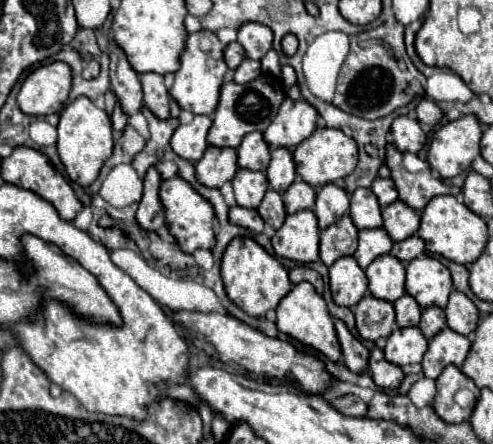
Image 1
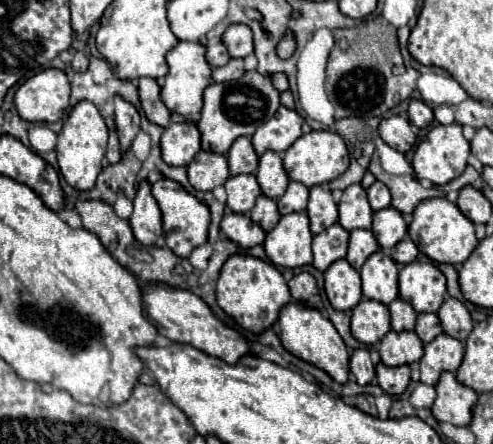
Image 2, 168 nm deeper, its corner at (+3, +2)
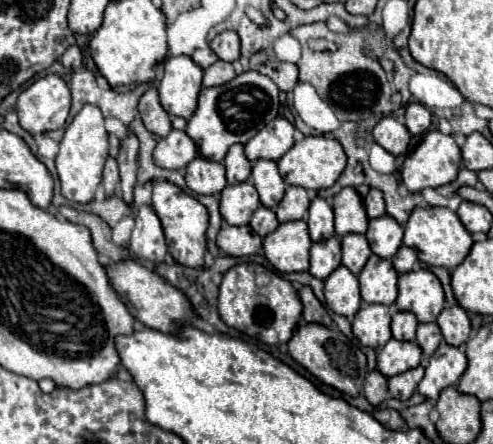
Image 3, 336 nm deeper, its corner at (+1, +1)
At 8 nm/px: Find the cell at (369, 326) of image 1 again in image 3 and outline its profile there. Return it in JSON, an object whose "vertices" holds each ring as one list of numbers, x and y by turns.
{"vertices":[[364,304,352,322,352,332,364,346,382,348,392,338,388,308,384,304]]}

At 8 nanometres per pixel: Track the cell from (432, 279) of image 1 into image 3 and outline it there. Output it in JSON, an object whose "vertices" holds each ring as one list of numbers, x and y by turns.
{"vertices":[[416,270,398,278,396,308,414,312,418,322,436,322,444,308,444,290,440,280,428,270]]}

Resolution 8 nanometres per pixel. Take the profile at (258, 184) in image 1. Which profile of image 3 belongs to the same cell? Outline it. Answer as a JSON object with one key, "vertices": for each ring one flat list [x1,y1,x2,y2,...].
{"vertices":[[250,180,234,186,226,186,220,198,220,214,230,226,242,226,250,222,250,216,260,206,258,192]]}

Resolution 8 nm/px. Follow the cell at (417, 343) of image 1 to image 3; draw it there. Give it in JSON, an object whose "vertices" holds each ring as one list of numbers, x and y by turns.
{"vertices":[[392,338,378,352,378,370,386,378,390,378,420,366,420,358,422,358,422,350,418,348,416,342,400,342]]}

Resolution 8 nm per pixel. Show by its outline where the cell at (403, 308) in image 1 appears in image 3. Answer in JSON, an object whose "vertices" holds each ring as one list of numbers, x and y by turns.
{"vertices":[[394,312,392,338,414,342,416,340,416,328,418,328,418,320,412,312]]}

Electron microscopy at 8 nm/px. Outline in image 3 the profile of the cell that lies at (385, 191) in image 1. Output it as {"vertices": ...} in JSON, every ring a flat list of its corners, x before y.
{"vertices":[[372,188,368,192,368,196,364,198,364,208,366,208,366,216,368,218,378,218,386,214,386,206,384,206,384,196,380,190]]}

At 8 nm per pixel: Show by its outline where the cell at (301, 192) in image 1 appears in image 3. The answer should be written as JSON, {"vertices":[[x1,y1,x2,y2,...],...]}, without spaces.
{"vertices":[[288,186,284,200,276,208,276,216,280,222,290,222,290,220,302,220,308,212,310,200,304,188,300,186]]}

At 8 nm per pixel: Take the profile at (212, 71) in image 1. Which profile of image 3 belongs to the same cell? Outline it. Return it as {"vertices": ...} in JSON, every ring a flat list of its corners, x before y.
{"vertices":[[172,56,162,64,162,78,158,96,162,108,172,116,190,118,198,104,198,92,202,88,202,68,198,68,190,56]]}

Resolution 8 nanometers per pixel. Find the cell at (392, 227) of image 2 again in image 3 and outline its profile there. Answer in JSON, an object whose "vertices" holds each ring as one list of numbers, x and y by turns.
{"vertices":[[390,216,374,218,368,224,366,238,374,254,382,258,392,258,402,246,402,226]]}

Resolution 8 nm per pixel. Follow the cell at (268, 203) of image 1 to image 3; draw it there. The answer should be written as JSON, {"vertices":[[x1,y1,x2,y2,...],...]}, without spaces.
{"vertices":[[260,206,254,214,252,214,252,220,250,220,250,228,254,228,254,232,258,232,258,236,266,236,270,232,274,232,278,228,278,218,276,214,266,208,266,206]]}

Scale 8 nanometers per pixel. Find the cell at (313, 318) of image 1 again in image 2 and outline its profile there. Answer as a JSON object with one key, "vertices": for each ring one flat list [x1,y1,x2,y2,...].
{"vertices":[[288,303,282,311,280,311,280,339,282,345,296,357,324,369,334,381,338,383,346,383,348,381,348,359,350,359,350,351,344,345,342,337,338,335,338,331,334,329,334,325,330,323,330,319,326,319,318,309,308,307,308,303]]}

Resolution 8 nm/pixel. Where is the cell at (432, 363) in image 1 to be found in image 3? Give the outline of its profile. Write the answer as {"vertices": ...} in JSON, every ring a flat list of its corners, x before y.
{"vertices":[[442,342,438,350,430,356,430,364,426,368,426,374,422,382,418,384,418,392,426,400,436,400,440,392,448,386,456,386,460,376,466,370,466,354,458,348]]}

